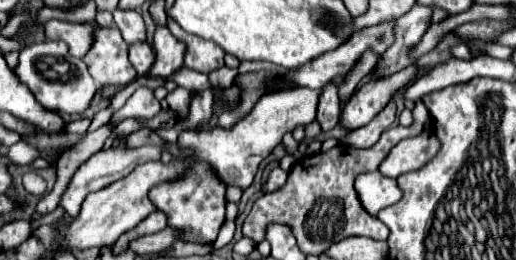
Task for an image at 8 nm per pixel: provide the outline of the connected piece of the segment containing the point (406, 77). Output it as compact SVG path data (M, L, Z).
M406 67L386 79L370 81L366 83L358 93L352 95L352 99L342 107L340 113L340 125L348 131L354 131L358 127L364 127L370 123L392 99L392 95L406 87L416 77L416 67Z

